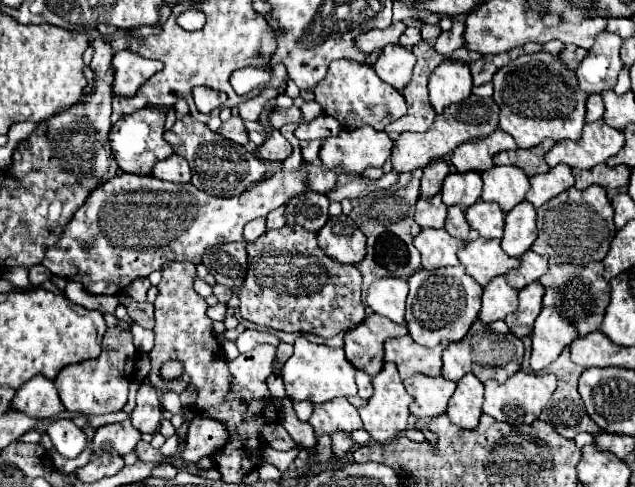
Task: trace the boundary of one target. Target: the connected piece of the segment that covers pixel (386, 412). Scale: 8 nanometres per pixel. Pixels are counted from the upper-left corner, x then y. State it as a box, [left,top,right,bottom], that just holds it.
[358,363,412,443]

